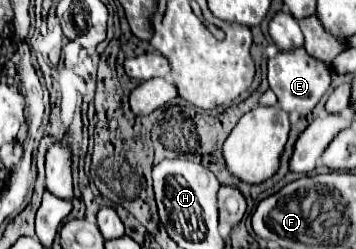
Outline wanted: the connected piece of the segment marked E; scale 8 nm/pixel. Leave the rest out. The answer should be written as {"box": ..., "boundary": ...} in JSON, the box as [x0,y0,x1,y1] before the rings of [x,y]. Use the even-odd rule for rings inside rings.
{"box":[268,47,332,117],"boundary":[[[304,47],[296,49],[294,53],[278,53],[274,59],[268,61],[268,83],[270,89],[278,97],[278,105],[282,111],[296,113],[300,117],[306,117],[312,113],[312,109],[318,105],[322,95],[328,91],[332,81],[332,71],[328,65],[318,65],[312,57],[306,57]]]}

